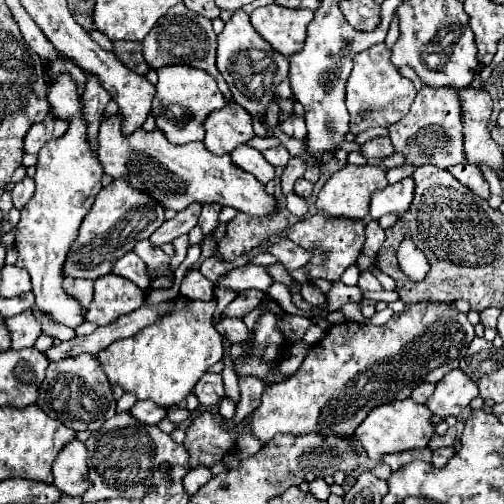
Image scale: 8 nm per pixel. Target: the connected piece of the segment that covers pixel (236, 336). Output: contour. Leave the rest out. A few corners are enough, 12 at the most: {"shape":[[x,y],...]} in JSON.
{"shape":[[221,318],[213,326],[231,344],[243,344],[251,330],[239,318]]}

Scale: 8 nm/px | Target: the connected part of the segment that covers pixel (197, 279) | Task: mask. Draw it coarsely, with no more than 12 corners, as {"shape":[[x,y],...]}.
{"shape":[[199,270],[183,276],[179,294],[211,300],[213,284]]}

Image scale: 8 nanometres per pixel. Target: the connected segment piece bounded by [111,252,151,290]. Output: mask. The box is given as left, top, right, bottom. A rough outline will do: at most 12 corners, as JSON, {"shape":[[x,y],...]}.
{"shape":[[133,252],[113,264],[113,274],[135,282],[141,290],[151,286],[147,266]]}

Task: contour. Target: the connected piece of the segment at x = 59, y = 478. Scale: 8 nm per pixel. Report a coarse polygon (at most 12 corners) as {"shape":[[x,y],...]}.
{"shape":[[69,442],[53,466],[53,484],[67,496],[89,488],[87,448]]}

